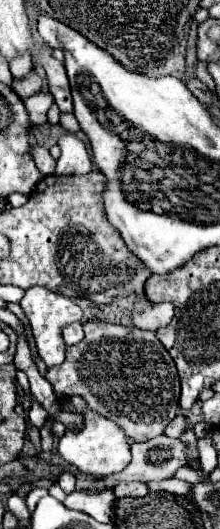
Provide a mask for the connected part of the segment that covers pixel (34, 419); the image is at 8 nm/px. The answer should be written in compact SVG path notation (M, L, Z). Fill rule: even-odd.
M32 397L32 409L30 409L30 413L28 413L28 419L30 419L30 423L32 423L34 427L38 427L38 429L42 429L44 423L48 421L46 409L44 409L34 397Z

